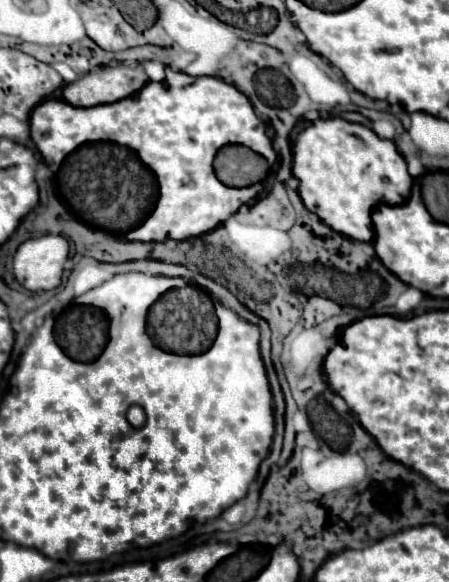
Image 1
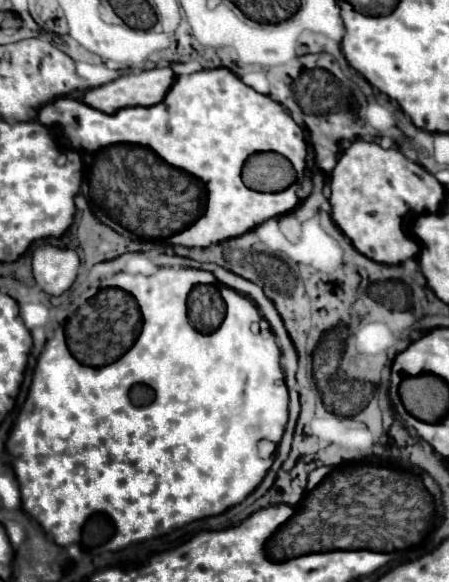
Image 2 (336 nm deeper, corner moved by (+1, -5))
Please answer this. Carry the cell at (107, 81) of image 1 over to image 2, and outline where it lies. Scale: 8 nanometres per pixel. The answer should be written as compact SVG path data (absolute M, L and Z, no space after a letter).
M170 66L138 74L130 72L104 86L88 90L84 102L106 114L114 114L116 110L128 106L154 106L164 100L166 92L174 84L174 78L176 74Z

